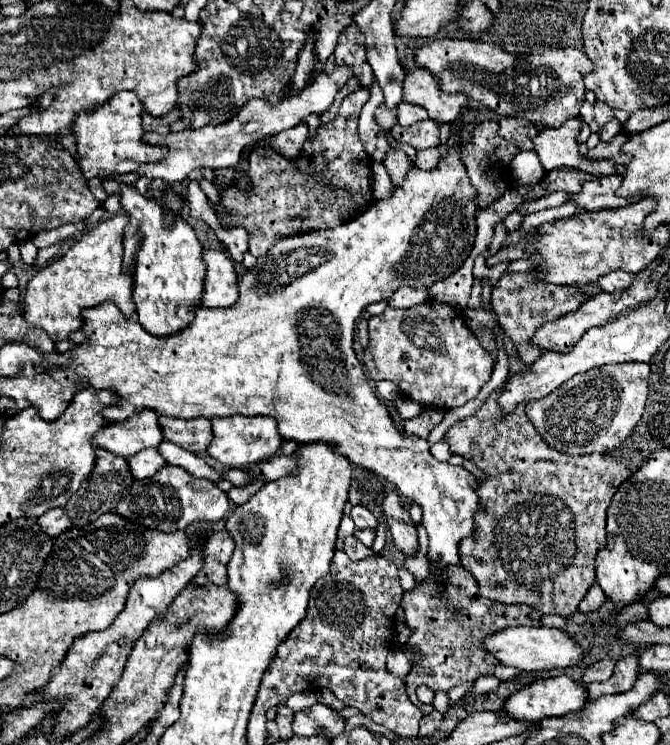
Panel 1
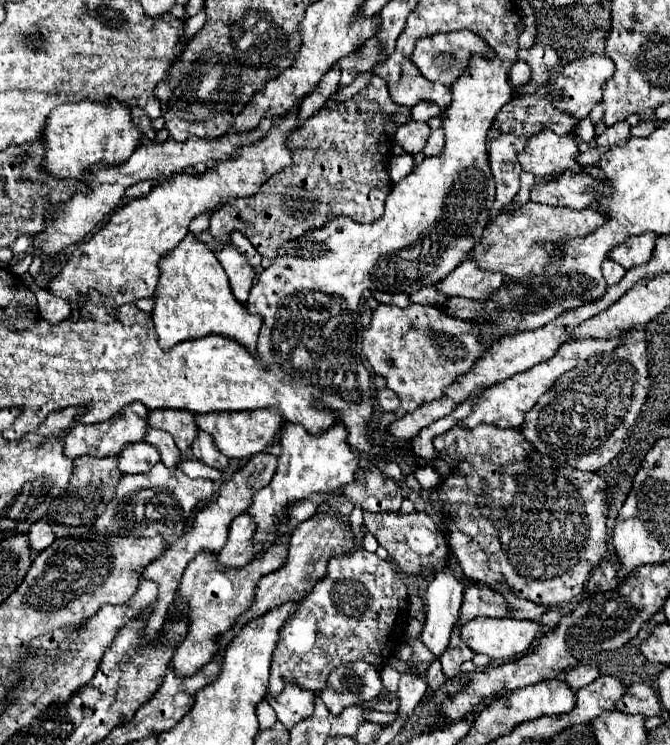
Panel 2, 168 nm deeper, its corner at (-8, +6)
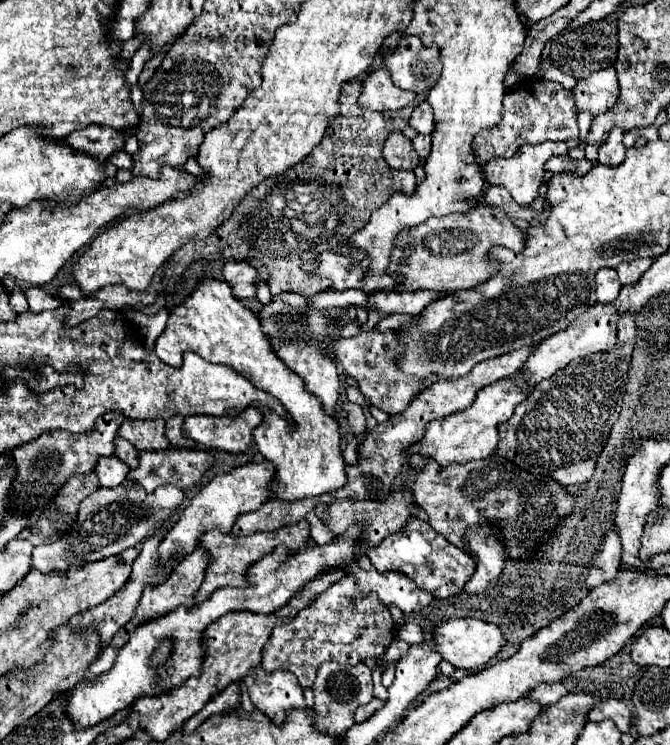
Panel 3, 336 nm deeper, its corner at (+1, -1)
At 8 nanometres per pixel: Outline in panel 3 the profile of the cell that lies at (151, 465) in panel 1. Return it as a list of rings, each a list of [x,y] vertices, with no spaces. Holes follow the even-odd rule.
[[[116,456],[96,460],[96,468],[94,468],[94,472],[100,480],[100,486],[104,486],[104,488],[116,488],[122,484],[130,484],[128,470],[130,468]]]

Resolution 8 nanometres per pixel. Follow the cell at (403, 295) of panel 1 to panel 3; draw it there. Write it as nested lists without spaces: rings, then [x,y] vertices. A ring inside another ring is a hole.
[[[346,290],[346,292],[322,292],[322,294],[314,294],[310,298],[310,306],[312,310],[330,310],[330,308],[348,308],[348,306],[366,306],[366,294],[360,290]]]

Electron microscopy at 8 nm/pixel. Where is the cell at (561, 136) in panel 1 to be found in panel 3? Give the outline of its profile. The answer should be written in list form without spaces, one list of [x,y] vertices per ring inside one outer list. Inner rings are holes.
[[[548,141],[536,144],[536,146],[526,144],[526,146],[518,148],[518,152],[508,160],[506,158],[498,158],[498,160],[486,162],[484,178],[492,186],[504,186],[520,206],[528,206],[538,196],[538,188],[540,188],[542,178],[544,178],[544,164],[548,162],[548,158],[554,155],[567,155],[568,150],[565,142]]]

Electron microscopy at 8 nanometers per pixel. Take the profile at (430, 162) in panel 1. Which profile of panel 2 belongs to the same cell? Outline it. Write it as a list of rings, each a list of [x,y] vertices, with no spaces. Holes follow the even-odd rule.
[[[437,129],[437,131],[433,131],[433,135],[429,137],[423,153],[425,153],[425,157],[437,157],[443,147],[445,147],[445,133],[443,133],[443,129]]]

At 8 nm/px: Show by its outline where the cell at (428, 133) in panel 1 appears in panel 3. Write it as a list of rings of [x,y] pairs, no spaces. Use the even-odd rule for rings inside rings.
[[[392,132],[388,136],[382,156],[396,170],[414,170],[418,166],[418,156],[412,148],[412,140],[402,132]]]

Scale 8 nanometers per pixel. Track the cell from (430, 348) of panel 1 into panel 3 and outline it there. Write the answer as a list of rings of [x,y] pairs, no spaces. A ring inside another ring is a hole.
[[[368,330],[352,338],[340,338],[332,342],[330,356],[344,366],[346,374],[358,382],[360,392],[368,398],[368,402],[380,408],[386,414],[400,414],[408,408],[410,400],[420,392],[420,380],[414,376],[406,376],[394,362],[394,350],[398,346],[398,336],[392,330],[376,332]]]

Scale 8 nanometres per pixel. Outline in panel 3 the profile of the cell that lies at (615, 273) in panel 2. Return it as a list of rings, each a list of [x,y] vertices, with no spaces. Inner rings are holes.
[[[602,268],[602,270],[596,274],[596,298],[598,298],[600,304],[614,302],[614,300],[618,298],[620,288],[622,288],[622,284],[618,282],[616,270],[612,270],[612,268]]]

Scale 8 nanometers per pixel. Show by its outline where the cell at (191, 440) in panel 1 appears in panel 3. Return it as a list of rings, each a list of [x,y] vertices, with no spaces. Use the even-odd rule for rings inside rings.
[[[124,420],[118,436],[126,438],[138,450],[166,450],[170,444],[164,436],[164,420]]]

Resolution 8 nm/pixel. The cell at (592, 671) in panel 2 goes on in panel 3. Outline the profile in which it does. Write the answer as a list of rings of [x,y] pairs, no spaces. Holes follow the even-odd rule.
[[[554,682],[554,684],[538,684],[534,688],[534,692],[526,694],[526,698],[540,702],[540,706],[550,706],[554,702],[558,702],[564,694],[566,694],[566,686],[562,682]]]

